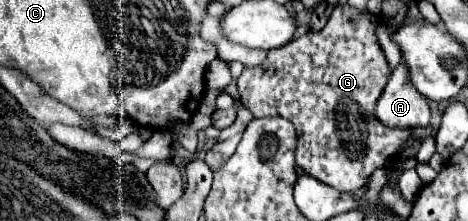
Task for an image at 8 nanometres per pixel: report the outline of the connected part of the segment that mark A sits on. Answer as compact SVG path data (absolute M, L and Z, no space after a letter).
M404 64L390 74L382 96L376 102L376 118L388 128L428 126L428 100L416 88L412 88Z

